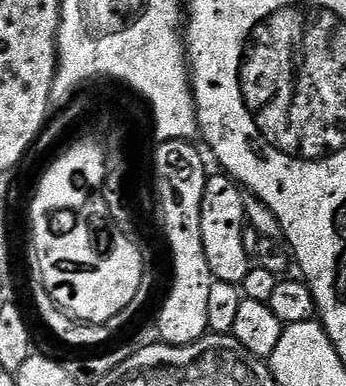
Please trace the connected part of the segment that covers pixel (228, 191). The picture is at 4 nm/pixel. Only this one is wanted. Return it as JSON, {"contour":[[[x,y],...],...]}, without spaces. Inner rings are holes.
{"contour":[[[226,174],[208,175],[205,182],[205,194],[201,198],[201,242],[205,246],[205,262],[209,262],[209,270],[215,280],[242,285],[244,278],[253,267],[253,260],[245,250],[245,230],[249,226],[247,220],[247,204],[243,201],[245,192]]]}

